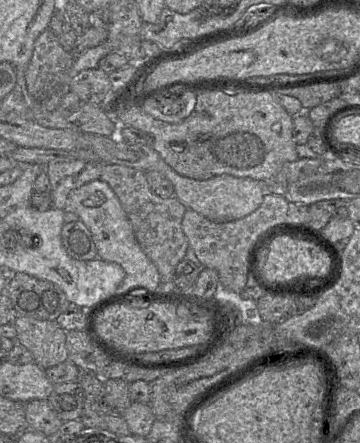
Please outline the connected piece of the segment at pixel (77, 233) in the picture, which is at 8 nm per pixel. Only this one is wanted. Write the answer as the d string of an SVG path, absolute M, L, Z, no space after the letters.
M80 219L63 225L61 242L66 253L75 260L89 261L97 258L92 234Z

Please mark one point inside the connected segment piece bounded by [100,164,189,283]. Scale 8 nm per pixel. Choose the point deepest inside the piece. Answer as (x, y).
(157, 222)

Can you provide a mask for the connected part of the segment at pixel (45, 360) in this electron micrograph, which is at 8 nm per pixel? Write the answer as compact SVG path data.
M18 316L14 326L17 342L29 350L34 362L43 369L68 361L67 331L56 320Z

